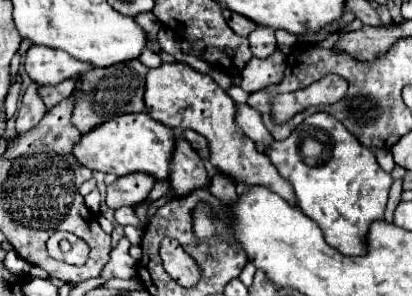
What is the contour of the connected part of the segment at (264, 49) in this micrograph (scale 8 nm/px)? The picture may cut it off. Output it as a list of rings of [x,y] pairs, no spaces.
[[[259,25],[249,37],[249,47],[251,47],[251,53],[255,57],[267,57],[275,51],[277,47],[277,41],[275,41],[275,35],[273,35],[273,29],[267,29],[263,25]]]

